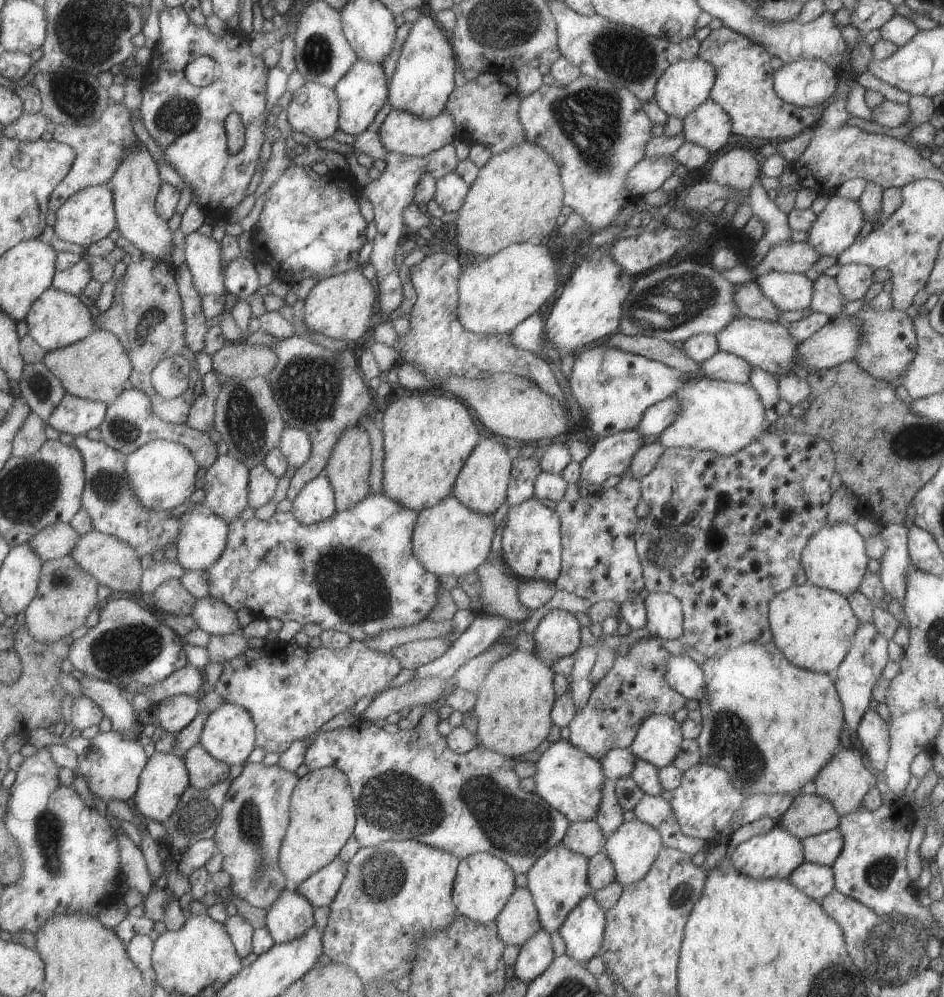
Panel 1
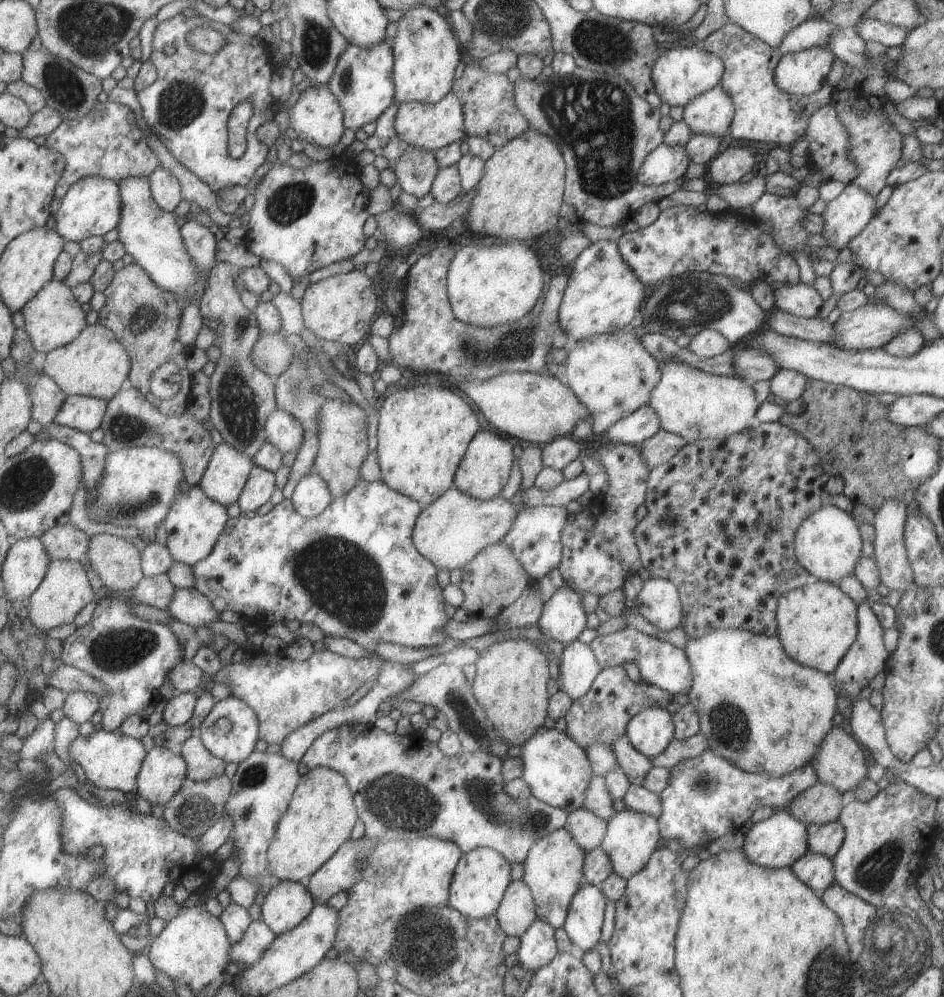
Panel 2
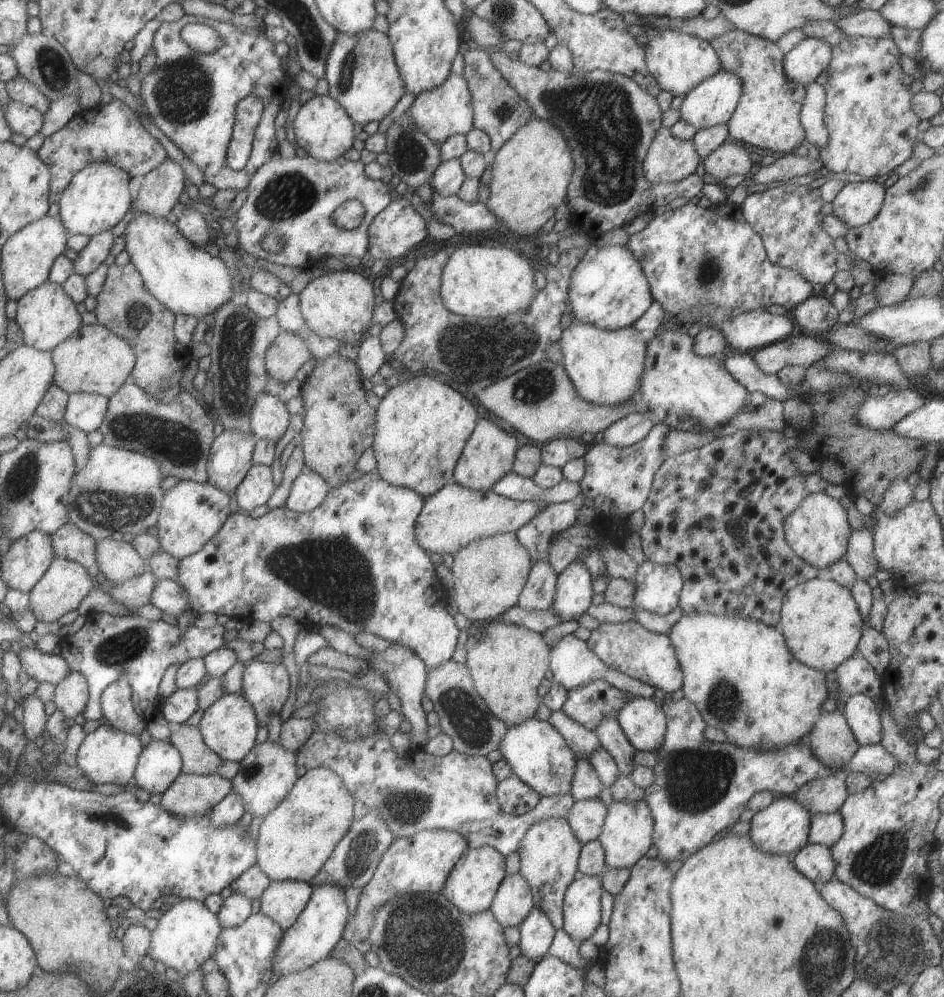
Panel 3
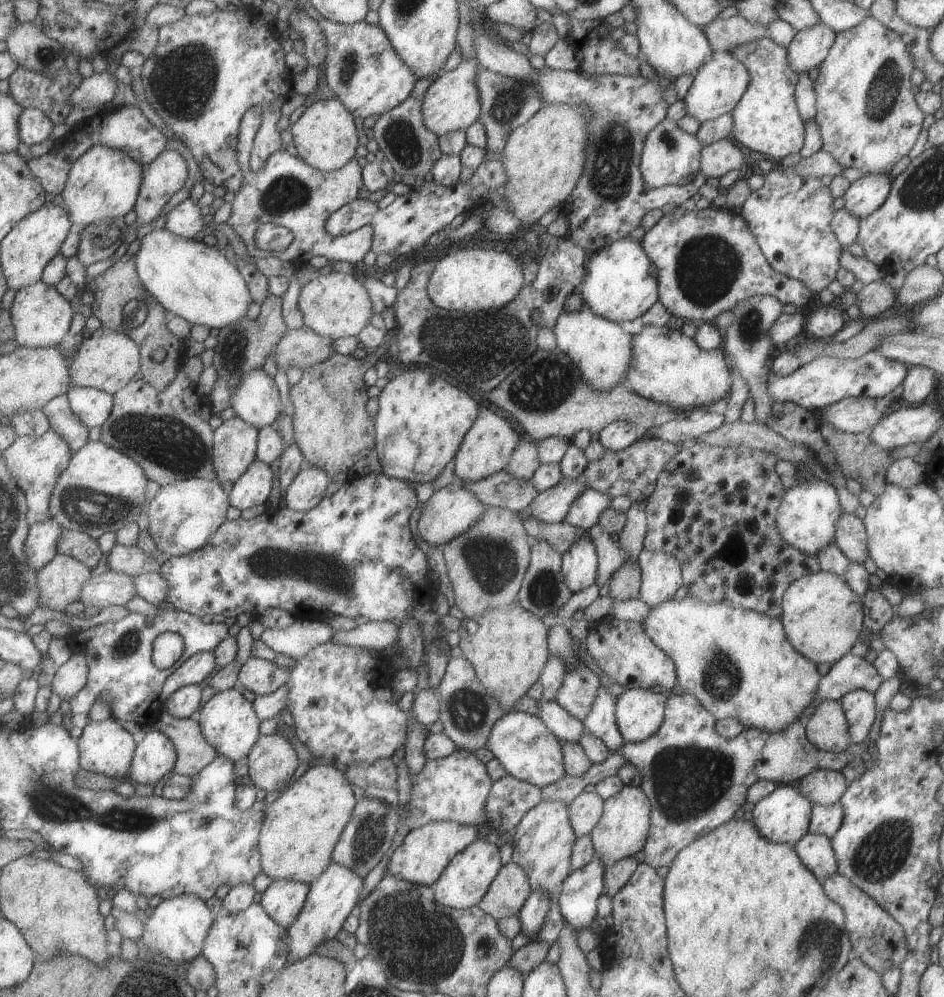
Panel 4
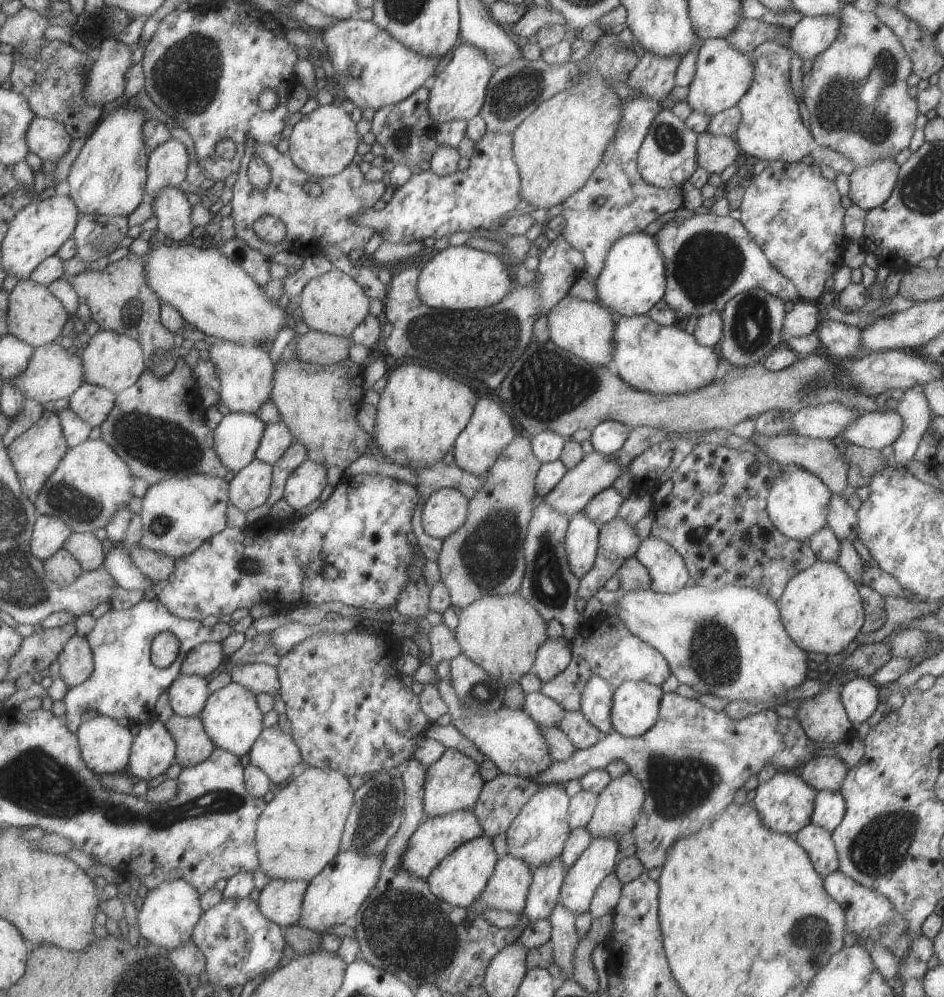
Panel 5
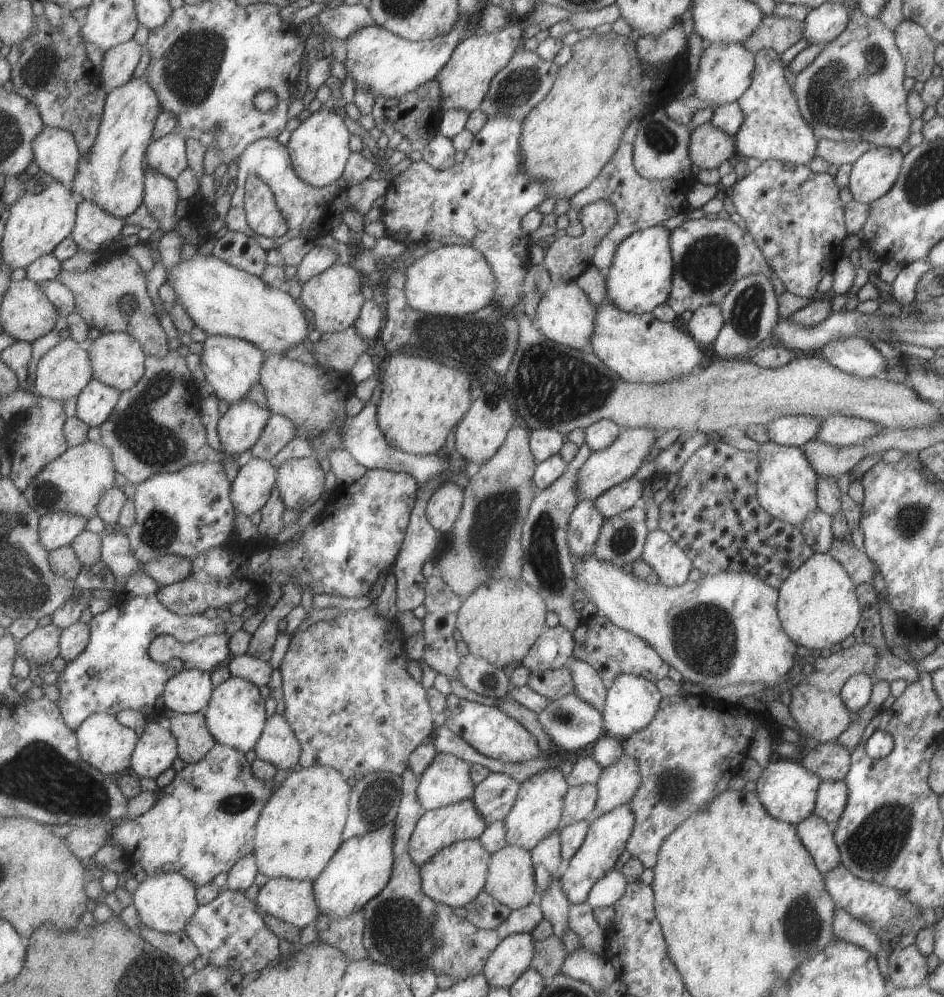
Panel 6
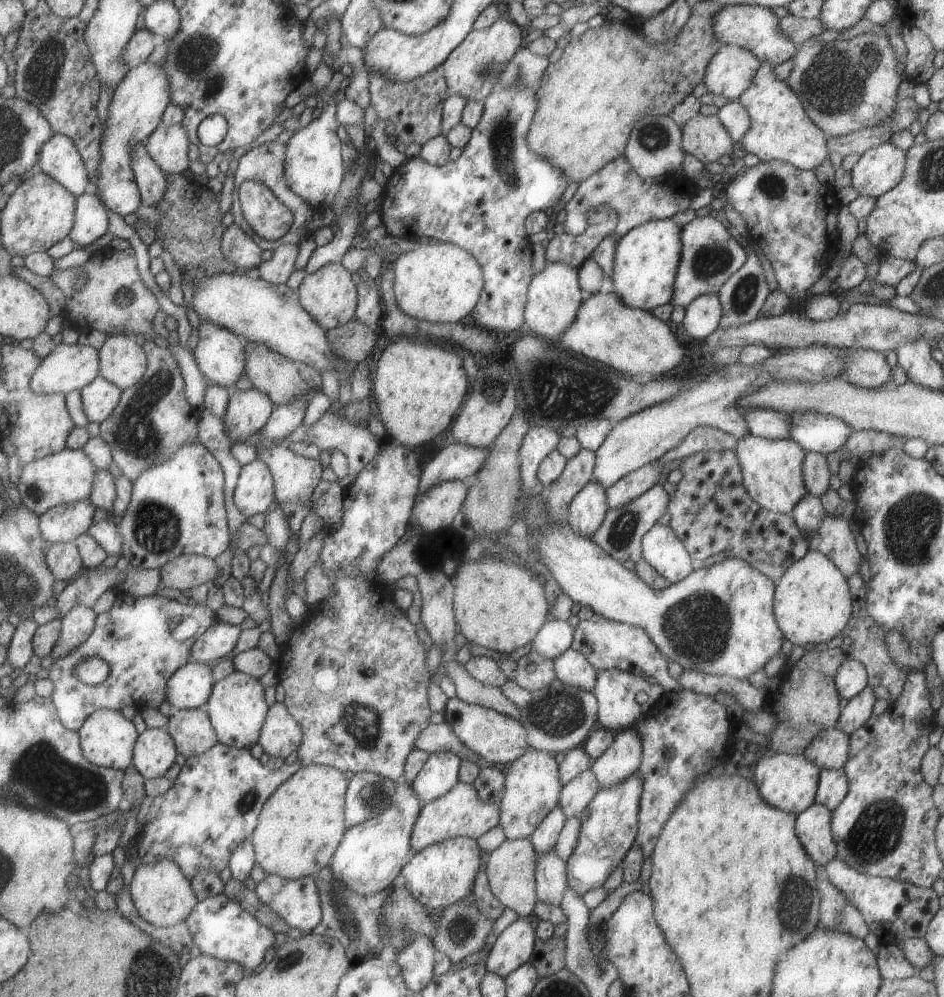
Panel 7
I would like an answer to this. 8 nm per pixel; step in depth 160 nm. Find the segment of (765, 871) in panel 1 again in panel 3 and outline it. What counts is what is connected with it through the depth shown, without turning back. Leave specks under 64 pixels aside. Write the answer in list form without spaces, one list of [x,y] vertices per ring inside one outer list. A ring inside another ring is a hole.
[[[777,797],[771,801],[769,806],[753,814],[747,834],[753,846],[762,853],[772,855],[783,853],[793,857],[798,850],[801,850],[802,846],[808,843],[810,818],[810,812],[792,797]]]

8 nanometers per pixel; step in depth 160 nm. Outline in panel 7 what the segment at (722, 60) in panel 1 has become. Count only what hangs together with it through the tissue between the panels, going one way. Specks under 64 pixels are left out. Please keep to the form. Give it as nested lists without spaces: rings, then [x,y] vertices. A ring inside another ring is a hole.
[[[760,62],[760,67],[747,88],[737,99],[747,110],[750,126],[747,134],[741,138],[745,153],[754,155],[760,162],[783,161],[801,171],[815,170],[829,154],[826,135],[813,124],[800,99],[788,88],[785,81],[777,80],[773,74],[773,65]]]

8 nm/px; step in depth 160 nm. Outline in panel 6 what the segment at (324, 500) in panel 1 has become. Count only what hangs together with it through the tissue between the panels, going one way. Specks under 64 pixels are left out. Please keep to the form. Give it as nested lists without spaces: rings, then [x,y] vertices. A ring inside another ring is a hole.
[[[313,456],[287,459],[277,469],[277,490],[283,507],[301,514],[324,494],[324,473]]]

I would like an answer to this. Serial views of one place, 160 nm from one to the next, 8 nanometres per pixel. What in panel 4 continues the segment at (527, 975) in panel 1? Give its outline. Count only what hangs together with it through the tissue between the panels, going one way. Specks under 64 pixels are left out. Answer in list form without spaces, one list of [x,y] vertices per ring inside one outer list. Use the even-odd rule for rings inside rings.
[[[531,890],[523,902],[517,918],[521,924],[520,932],[523,932],[529,940],[535,938],[537,930],[543,925],[547,912],[549,912],[549,906],[551,906],[549,894],[539,892],[539,890]]]

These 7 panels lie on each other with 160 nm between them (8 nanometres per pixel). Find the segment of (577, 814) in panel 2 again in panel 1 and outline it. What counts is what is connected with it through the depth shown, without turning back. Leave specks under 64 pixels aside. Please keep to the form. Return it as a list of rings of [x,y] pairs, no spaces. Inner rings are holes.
[[[595,820],[569,823],[562,845],[571,852],[589,858],[604,850],[606,838],[600,831]]]

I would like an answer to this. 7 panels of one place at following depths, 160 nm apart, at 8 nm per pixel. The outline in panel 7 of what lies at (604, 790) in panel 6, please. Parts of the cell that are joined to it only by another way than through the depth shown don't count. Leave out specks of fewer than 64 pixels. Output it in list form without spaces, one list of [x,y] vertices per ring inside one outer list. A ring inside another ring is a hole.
[[[633,727],[614,733],[611,746],[592,762],[591,772],[599,786],[613,788],[637,772],[642,758],[639,734]]]

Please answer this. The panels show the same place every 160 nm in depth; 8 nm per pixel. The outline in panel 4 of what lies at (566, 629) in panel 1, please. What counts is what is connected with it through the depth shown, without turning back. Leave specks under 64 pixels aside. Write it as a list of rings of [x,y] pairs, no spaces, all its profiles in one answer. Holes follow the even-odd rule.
[[[581,534],[571,542],[567,553],[561,555],[560,574],[573,594],[594,584],[597,576],[597,552],[589,534]]]

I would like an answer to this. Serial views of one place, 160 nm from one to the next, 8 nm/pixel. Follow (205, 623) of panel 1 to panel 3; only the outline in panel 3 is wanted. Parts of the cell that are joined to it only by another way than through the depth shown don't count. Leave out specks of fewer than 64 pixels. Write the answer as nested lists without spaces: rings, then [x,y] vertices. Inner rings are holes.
[[[167,578],[157,580],[157,589],[153,590],[152,604],[171,618],[191,611],[189,594],[183,590],[183,586],[178,581],[167,580]]]

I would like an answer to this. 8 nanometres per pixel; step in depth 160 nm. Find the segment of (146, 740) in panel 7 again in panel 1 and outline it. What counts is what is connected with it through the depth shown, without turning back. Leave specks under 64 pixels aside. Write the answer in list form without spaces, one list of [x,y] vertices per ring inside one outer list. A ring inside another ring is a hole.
[[[155,752],[140,776],[140,789],[135,796],[137,815],[142,820],[155,820],[159,823],[170,821],[189,785],[190,772],[183,757],[173,752]]]

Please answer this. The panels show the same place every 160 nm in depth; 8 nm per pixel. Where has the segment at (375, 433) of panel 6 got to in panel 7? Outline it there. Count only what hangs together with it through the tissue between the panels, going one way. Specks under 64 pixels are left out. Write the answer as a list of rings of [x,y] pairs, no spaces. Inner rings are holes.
[[[326,410],[326,412],[321,416],[317,422],[311,426],[304,426],[301,422],[287,438],[281,440],[280,447],[288,447],[289,444],[293,442],[309,442],[310,444],[315,444],[320,451],[326,449],[339,450],[347,460],[347,476],[341,478],[337,482],[338,485],[349,486],[350,482],[353,482],[355,476],[373,460],[375,454],[379,454],[382,446],[388,441],[387,438],[382,438],[377,440],[377,436],[373,436],[367,428],[359,428],[359,426],[353,426],[351,422],[347,422],[346,418],[339,416],[338,412],[333,412],[333,410]]]

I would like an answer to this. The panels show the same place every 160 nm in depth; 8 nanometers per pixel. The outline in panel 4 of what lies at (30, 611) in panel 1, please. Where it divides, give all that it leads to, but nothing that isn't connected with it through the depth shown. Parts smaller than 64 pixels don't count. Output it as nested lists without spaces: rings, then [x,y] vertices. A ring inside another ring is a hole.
[[[59,553],[38,572],[40,606],[63,611],[80,598],[84,586],[93,578],[92,568],[78,558]]]

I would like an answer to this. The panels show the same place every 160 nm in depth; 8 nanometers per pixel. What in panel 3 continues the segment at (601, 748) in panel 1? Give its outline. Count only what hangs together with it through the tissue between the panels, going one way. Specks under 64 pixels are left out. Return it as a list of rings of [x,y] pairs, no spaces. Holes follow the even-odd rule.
[[[597,680],[567,690],[560,710],[586,730],[594,732],[601,718],[616,714],[627,700],[621,689],[610,686],[605,680]]]

